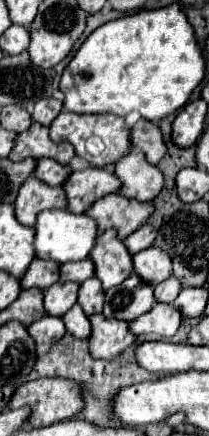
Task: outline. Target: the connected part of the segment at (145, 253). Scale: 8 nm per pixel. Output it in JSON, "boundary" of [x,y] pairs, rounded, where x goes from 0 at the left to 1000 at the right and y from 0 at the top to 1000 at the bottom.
{"boundary":[[[718,564],[660,583],[641,583],[641,619],[679,638],[679,647],[746,656],[823,628],[813,587],[746,564]]]}

